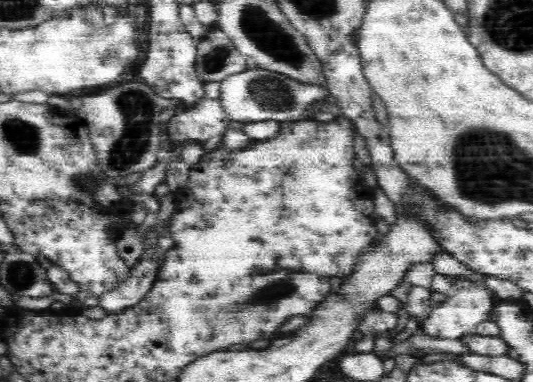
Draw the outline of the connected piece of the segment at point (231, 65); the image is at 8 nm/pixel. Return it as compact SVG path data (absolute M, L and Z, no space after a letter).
M221 30L207 31L207 35L198 39L197 43L195 68L200 79L205 82L221 82L252 66L251 61L233 46L231 39Z

